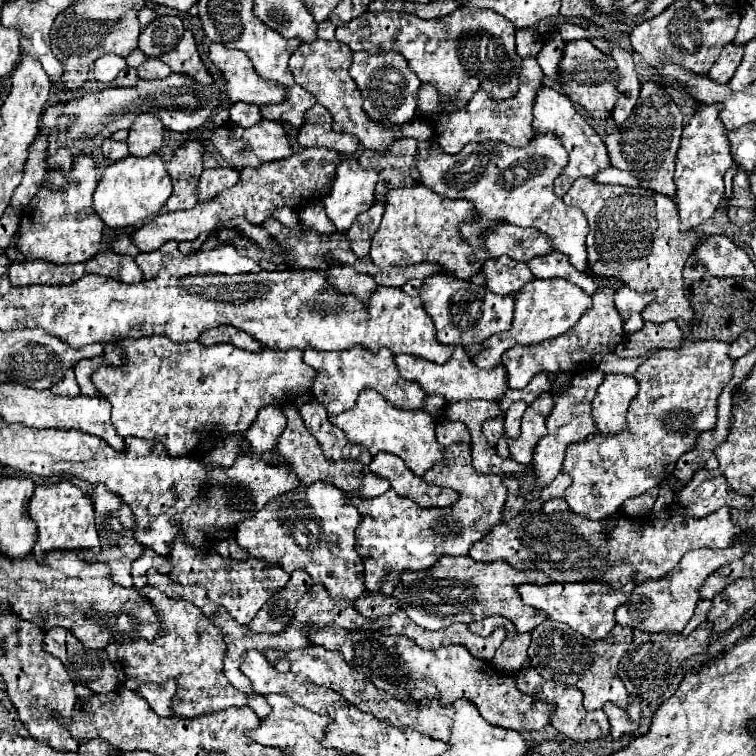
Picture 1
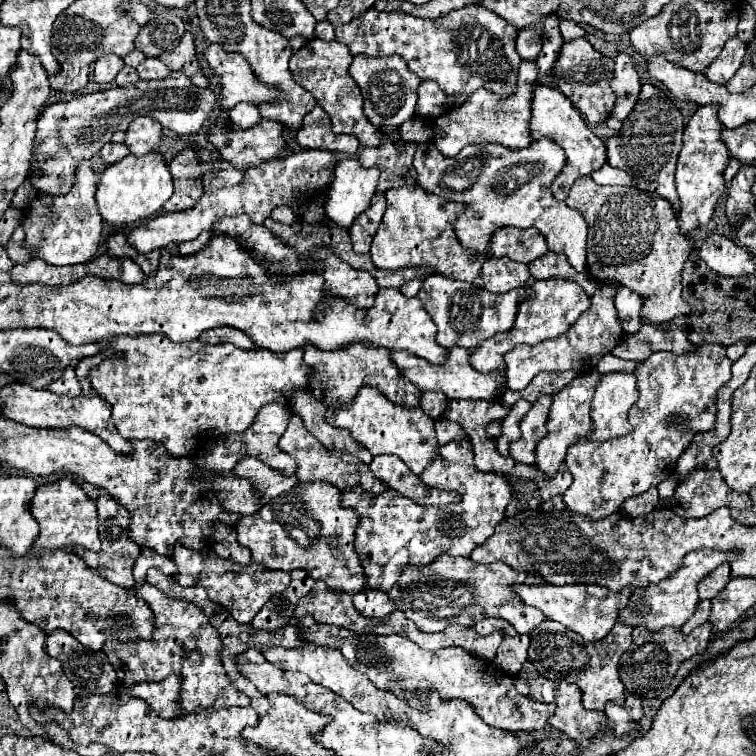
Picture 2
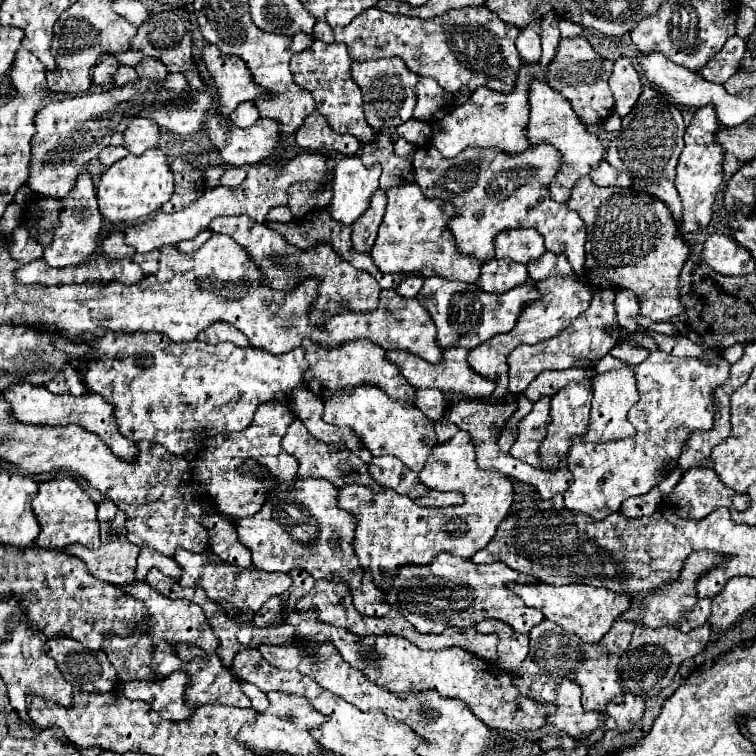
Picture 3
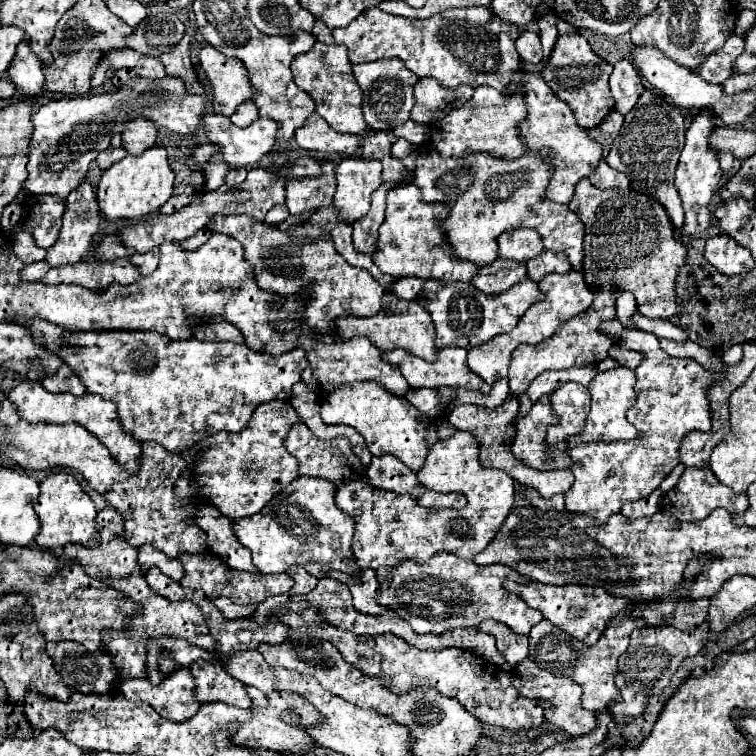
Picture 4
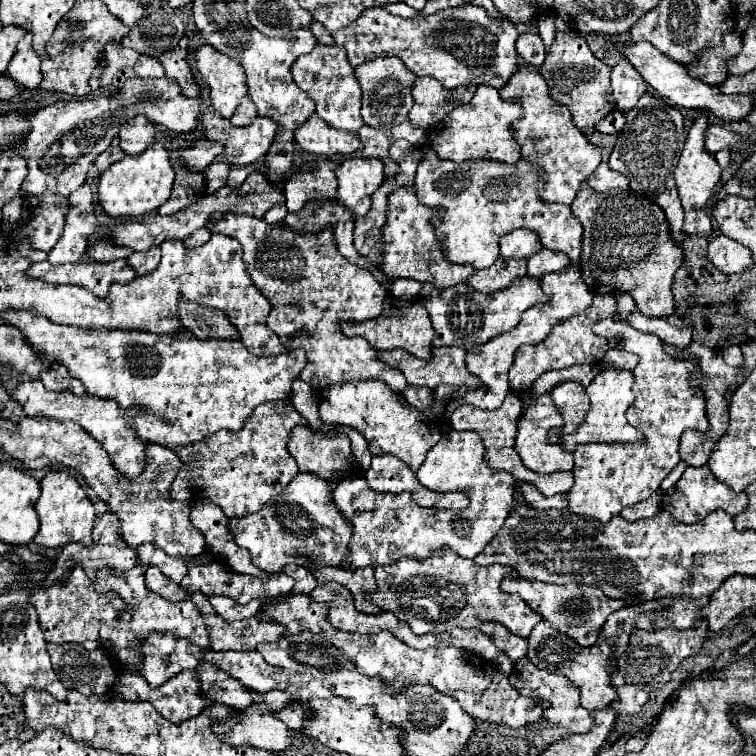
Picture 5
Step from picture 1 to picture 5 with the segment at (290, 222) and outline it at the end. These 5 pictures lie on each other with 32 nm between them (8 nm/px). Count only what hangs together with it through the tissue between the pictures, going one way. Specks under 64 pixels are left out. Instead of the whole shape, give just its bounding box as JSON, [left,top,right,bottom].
[264,204,288,224]

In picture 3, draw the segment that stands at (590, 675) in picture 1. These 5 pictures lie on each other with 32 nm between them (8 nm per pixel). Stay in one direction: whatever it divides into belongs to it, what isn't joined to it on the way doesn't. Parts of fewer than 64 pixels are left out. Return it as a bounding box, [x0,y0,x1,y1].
[530,618,634,712]

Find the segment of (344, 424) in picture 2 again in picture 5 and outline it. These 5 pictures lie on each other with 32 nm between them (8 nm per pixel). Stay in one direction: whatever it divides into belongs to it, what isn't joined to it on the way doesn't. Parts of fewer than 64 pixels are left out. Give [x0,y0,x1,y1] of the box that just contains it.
[320,380,440,472]

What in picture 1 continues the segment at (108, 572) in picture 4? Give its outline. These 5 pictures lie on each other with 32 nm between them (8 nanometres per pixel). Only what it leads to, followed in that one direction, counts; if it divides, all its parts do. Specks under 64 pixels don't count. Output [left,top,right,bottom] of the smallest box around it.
[86,484,144,586]

